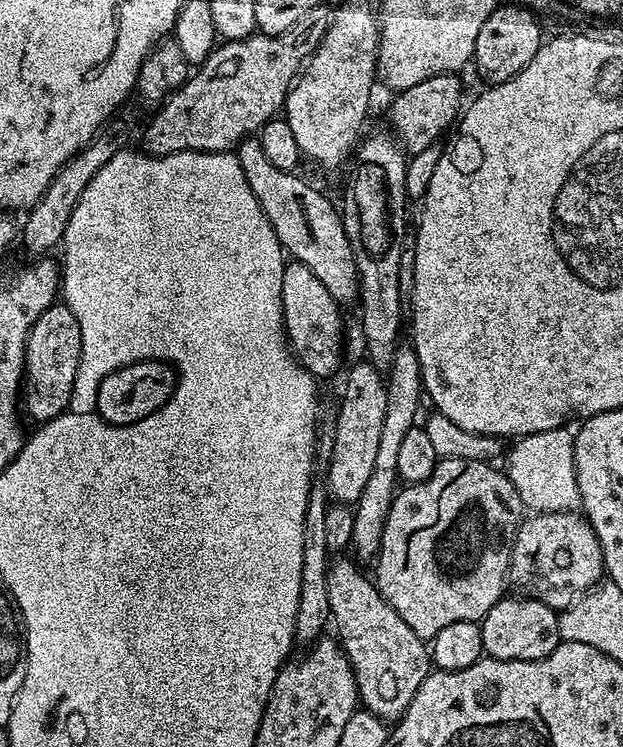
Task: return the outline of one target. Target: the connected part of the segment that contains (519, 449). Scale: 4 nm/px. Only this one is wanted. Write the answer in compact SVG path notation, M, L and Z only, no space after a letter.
M567 427L551 428L538 434L519 437L507 449L506 475L514 486L517 501L533 513L575 511L580 505L574 470L573 433Z

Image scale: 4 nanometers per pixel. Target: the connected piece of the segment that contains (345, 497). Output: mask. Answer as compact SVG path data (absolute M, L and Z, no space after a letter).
M370 362L356 364L348 372L348 381L344 384L344 397L340 400L340 409L336 412L336 429L330 432L332 453L326 462L328 480L326 487L329 497L337 504L355 505L362 494L366 481L370 479L370 470L374 470L374 461L378 455L378 438L382 438L382 422L386 415L386 380L381 369Z

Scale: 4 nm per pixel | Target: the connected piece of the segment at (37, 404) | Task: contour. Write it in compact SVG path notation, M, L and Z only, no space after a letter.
M57 302L51 304L45 312L43 312L38 318L38 322L34 322L34 326L30 330L28 335L28 345L24 351L24 382L22 385L22 404L30 415L36 419L36 422L43 422L46 420L52 420L55 416L60 415L70 405L70 390L74 390L74 374L78 374L78 362L80 361L80 355L82 354L82 330L78 326L78 318L74 318L74 310L70 310L67 304L63 302Z

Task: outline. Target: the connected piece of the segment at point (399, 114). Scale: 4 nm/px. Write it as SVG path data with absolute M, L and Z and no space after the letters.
M456 74L435 76L426 82L418 82L418 86L410 86L393 95L396 97L388 108L388 120L392 123L391 131L400 141L405 153L413 154L426 149L426 146L439 141L443 132L447 133L457 123L462 112L460 78Z

